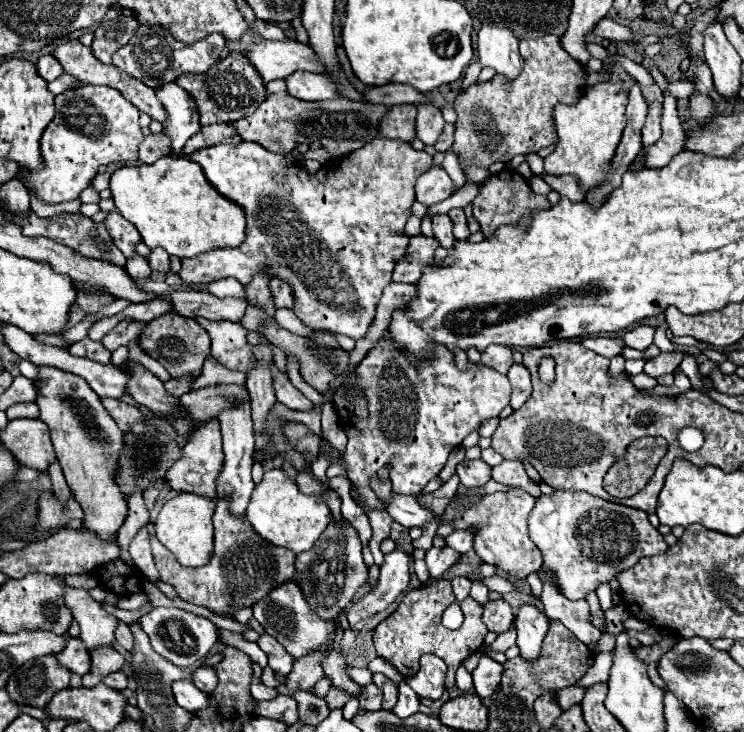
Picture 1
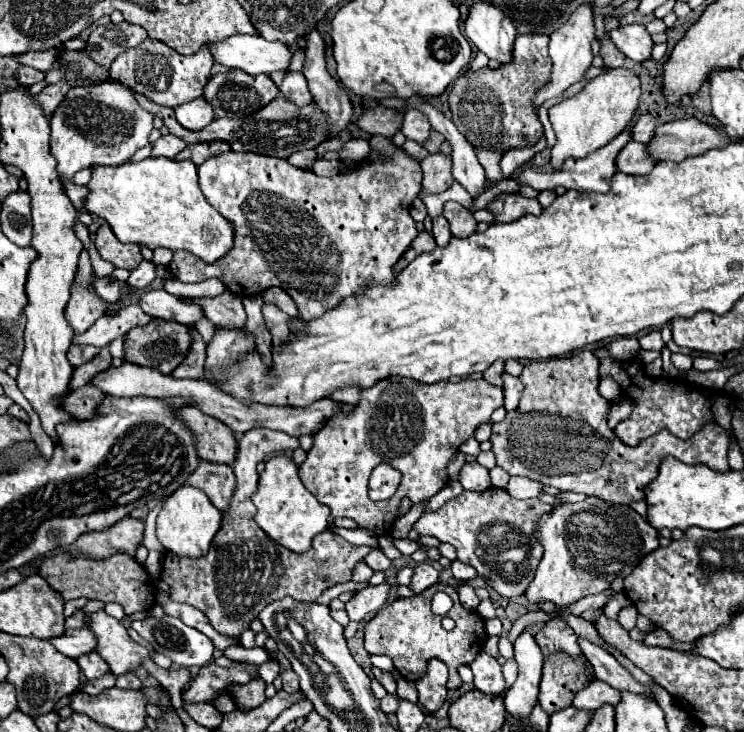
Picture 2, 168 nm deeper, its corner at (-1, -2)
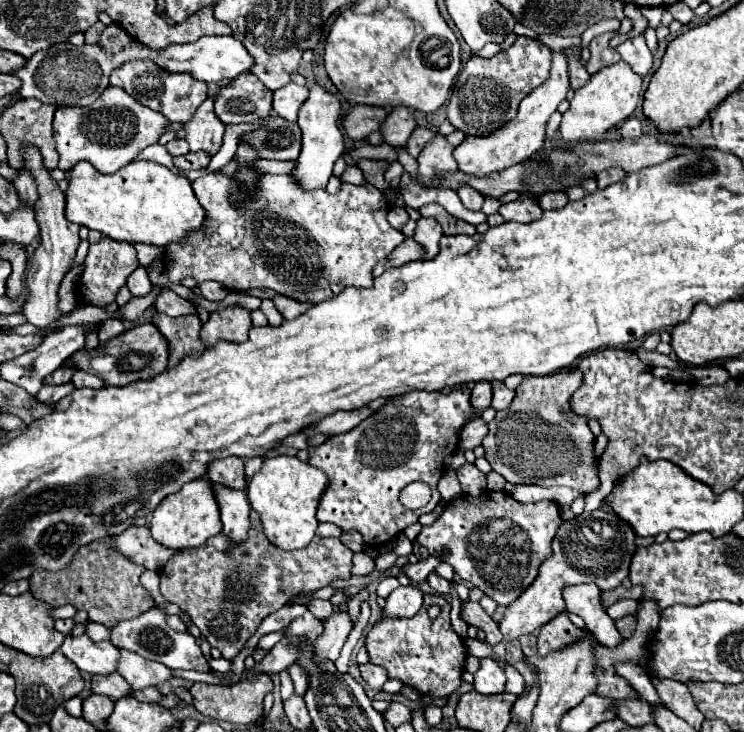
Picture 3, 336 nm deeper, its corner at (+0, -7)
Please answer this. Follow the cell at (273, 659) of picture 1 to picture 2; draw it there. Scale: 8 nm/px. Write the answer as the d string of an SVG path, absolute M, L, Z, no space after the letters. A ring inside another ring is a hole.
M293 670L281 672L281 678L283 678L283 692L287 692L287 694L299 692L299 676Z

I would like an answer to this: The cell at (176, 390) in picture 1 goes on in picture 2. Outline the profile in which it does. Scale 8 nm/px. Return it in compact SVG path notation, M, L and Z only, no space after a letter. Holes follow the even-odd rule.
M193 326L189 328L189 334L191 334L191 346L189 346L189 352L187 352L185 360L173 370L175 378L203 378L205 342Z

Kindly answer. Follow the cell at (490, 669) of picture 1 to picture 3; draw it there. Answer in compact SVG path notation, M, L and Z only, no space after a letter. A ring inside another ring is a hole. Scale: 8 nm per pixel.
M490 657L480 659L480 667L474 673L474 689L482 695L494 695L494 693L502 693L504 691L504 671L498 667L496 661L492 661Z

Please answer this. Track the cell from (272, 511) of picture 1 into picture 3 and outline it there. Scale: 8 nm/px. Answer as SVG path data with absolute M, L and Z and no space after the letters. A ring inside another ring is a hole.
M266 457L262 469L248 483L248 501L258 511L268 541L284 551L304 549L316 535L316 507L326 485L328 477L298 457Z

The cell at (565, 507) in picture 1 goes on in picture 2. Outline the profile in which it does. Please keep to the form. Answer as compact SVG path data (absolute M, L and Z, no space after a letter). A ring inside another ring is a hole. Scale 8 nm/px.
M591 496L577 504L555 506L553 512L549 512L549 516L541 518L541 524L537 528L537 540L543 544L545 554L541 558L537 574L535 574L533 582L529 584L525 596L533 604L553 602L557 606L571 606L573 602L577 602L589 594L599 594L599 592L607 590L615 578L629 576L631 570L649 552L653 552L659 546L657 530L643 516L639 516L631 506L609 504L605 500L597 500Z

